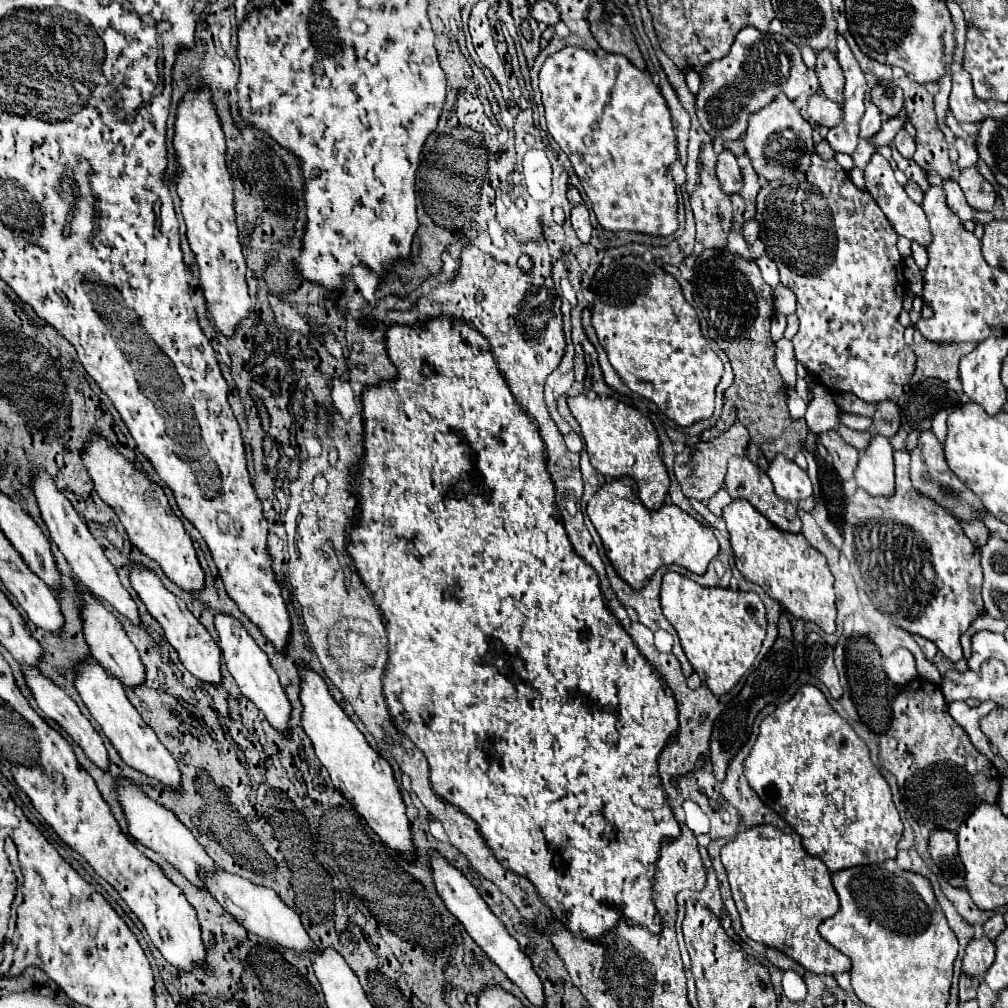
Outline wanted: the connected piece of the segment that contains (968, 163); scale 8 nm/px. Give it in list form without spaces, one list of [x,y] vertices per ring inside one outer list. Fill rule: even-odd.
[[[956,139],[955,141],[959,153],[959,159],[957,161],[958,167],[962,170],[967,167],[975,166],[979,159],[975,148],[971,145],[967,145],[962,139]]]

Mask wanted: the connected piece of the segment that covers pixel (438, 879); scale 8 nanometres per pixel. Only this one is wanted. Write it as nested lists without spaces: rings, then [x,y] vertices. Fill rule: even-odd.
[[[438,852],[432,854],[432,870],[434,870],[434,882],[436,882],[436,890],[442,896],[446,908],[462,922],[462,926],[466,928],[466,932],[472,936],[472,940],[486,952],[486,956],[524,992],[524,996],[528,998],[530,1004],[534,1006],[544,1006],[546,998],[544,998],[544,988],[542,982],[538,978],[538,974],[532,968],[530,958],[520,950],[518,942],[508,934],[508,930],[504,928],[504,924],[498,920],[496,914],[492,914],[492,910],[488,908],[488,904],[482,900],[482,896],[478,896],[478,890],[468,882],[468,878],[456,870],[448,860],[444,860]]]

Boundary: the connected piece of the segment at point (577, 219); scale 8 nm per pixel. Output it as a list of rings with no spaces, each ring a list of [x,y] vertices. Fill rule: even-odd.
[[[584,204],[574,206],[570,220],[572,220],[572,226],[574,226],[578,238],[586,244],[590,240],[590,234],[592,234],[592,226],[590,226],[590,220],[588,220],[588,208]]]

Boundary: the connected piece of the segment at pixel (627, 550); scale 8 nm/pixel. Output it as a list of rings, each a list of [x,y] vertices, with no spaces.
[[[622,476],[622,478],[616,478],[608,484],[604,484],[594,496],[592,500],[588,502],[586,506],[586,512],[596,528],[596,532],[600,534],[602,538],[602,544],[606,548],[606,556],[610,558],[614,570],[618,572],[618,576],[622,580],[626,580],[632,588],[642,588],[644,582],[662,566],[670,566],[670,564],[676,564],[676,566],[682,566],[694,574],[704,574],[710,560],[718,556],[718,540],[712,532],[710,526],[704,526],[700,524],[698,520],[694,520],[690,514],[686,514],[684,510],[680,510],[678,506],[674,504],[662,504],[658,510],[648,510],[640,498],[638,498],[638,490],[636,490],[636,484],[630,476]]]

